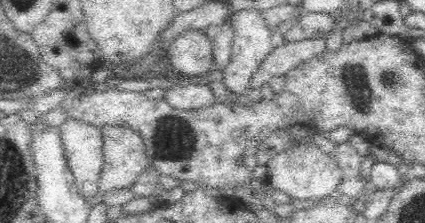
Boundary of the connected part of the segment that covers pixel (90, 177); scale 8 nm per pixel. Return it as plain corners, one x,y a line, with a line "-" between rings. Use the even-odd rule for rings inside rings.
67,118
58,129
75,186
83,197
92,198
103,170
102,129
75,118

